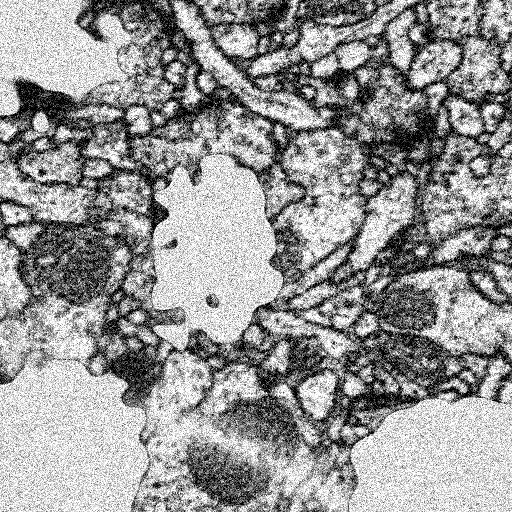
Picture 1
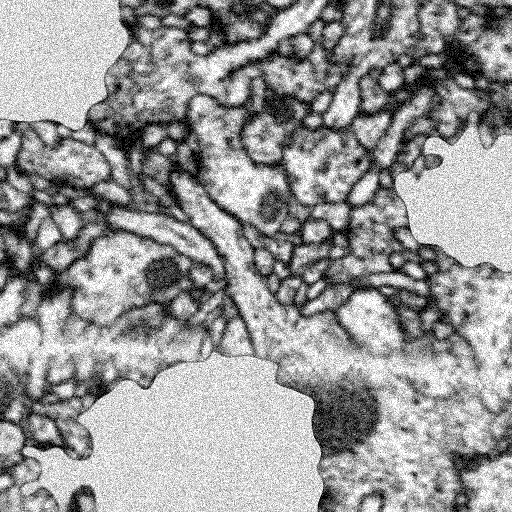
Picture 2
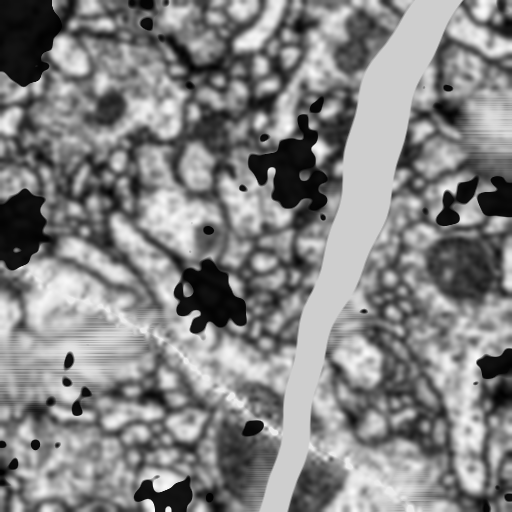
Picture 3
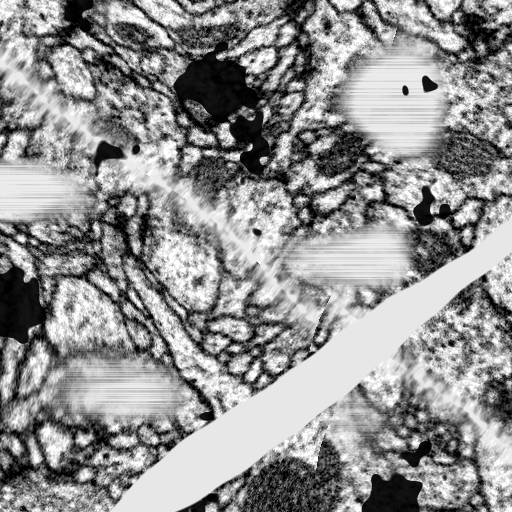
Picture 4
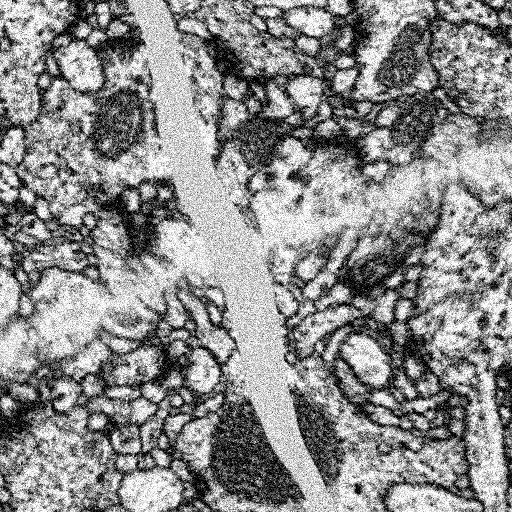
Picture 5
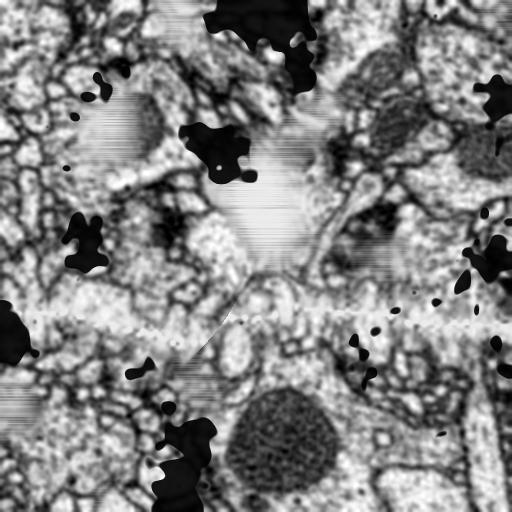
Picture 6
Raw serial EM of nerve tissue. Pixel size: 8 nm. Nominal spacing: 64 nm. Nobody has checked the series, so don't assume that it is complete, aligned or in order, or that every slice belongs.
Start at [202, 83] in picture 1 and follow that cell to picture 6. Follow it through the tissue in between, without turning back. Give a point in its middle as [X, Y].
[268, 101]

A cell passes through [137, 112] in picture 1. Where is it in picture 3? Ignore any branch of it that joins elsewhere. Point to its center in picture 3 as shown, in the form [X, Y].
[332, 108]

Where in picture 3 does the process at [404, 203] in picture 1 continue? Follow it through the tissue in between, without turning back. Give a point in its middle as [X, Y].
[309, 476]

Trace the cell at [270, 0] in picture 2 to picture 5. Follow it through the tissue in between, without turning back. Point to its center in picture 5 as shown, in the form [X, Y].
[314, 22]

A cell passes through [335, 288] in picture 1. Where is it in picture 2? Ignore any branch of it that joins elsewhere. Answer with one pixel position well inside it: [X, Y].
[265, 264]

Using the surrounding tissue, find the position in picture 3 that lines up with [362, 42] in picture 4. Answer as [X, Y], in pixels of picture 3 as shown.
[365, 1]

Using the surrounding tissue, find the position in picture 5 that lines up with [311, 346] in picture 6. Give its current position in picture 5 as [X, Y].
[303, 358]

